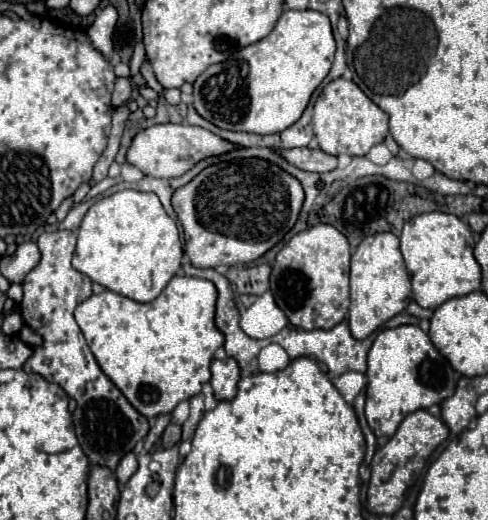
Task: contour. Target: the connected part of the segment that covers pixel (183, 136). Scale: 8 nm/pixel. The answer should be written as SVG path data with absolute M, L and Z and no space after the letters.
M169 122L169 124L155 124L155 126L149 126L149 128L137 132L129 150L127 150L127 162L131 166L139 168L145 176L175 178L175 176L185 174L199 160L203 160L207 156L217 156L217 154L229 152L233 148L237 148L237 146L233 146L231 142L211 134L205 128Z

